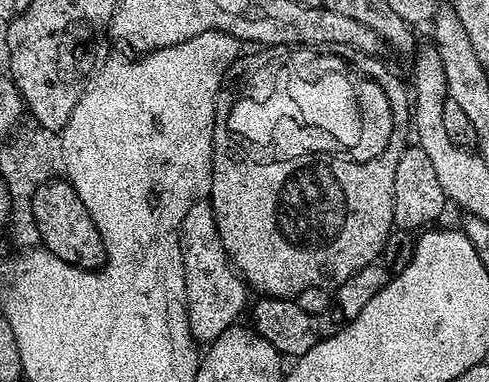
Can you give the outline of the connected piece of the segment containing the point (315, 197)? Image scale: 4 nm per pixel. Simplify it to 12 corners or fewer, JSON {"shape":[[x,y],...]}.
{"shape":[[367,66],[383,158],[253,168],[213,147],[223,250],[265,298],[332,289],[394,231],[411,92]]}

